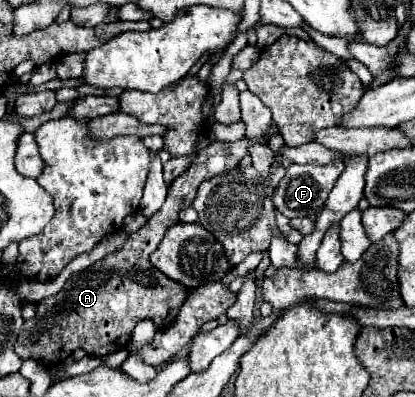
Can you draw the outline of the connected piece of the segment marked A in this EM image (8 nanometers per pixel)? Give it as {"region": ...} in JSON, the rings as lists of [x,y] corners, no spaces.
{"region":[[[272,124],[262,138],[244,136],[236,142],[212,142],[208,148],[200,150],[194,164],[170,184],[164,206],[148,220],[144,230],[130,234],[120,250],[104,256],[90,268],[72,274],[56,296],[38,302],[38,322],[24,322],[24,328],[16,340],[16,354],[20,354],[22,360],[34,358],[44,364],[60,364],[76,348],[84,348],[90,356],[102,358],[110,352],[116,352],[118,348],[126,348],[128,334],[132,334],[132,328],[140,320],[152,320],[160,330],[168,328],[168,324],[176,320],[182,304],[186,302],[188,290],[182,284],[154,270],[148,260],[150,252],[158,248],[166,230],[180,222],[180,210],[184,206],[192,206],[196,190],[204,180],[210,180],[214,176],[220,176],[222,172],[236,168],[240,160],[248,154],[248,148],[252,144],[260,144],[260,140],[268,142],[276,134],[280,134],[278,126]]]}

